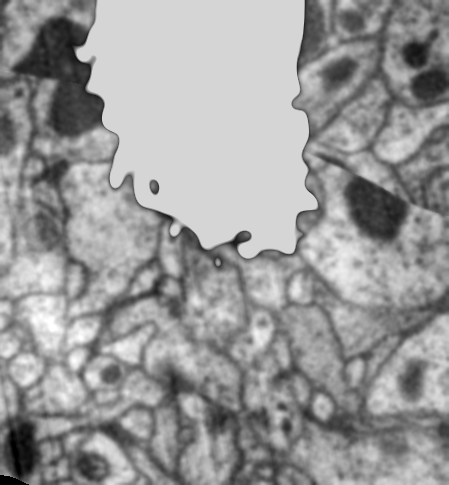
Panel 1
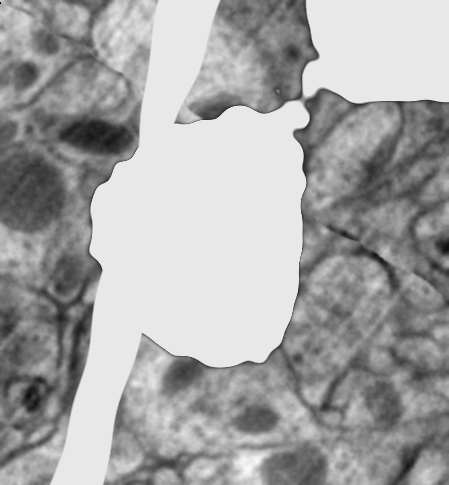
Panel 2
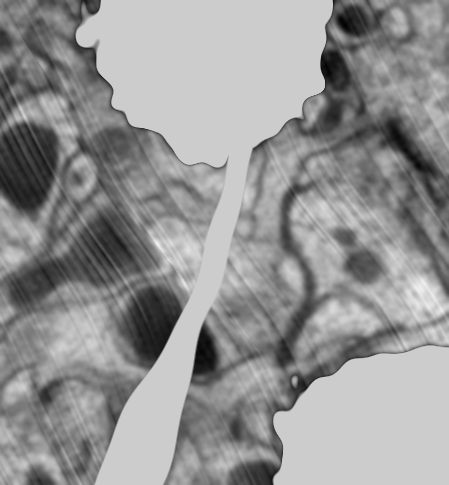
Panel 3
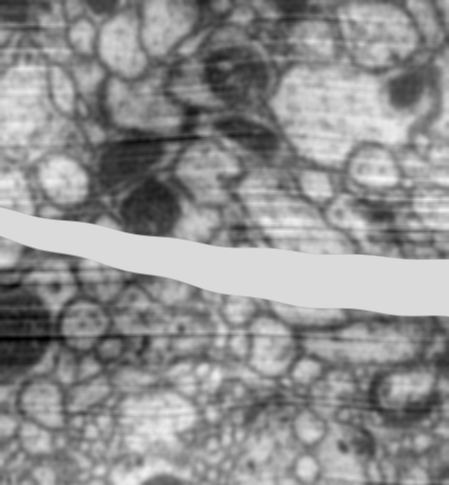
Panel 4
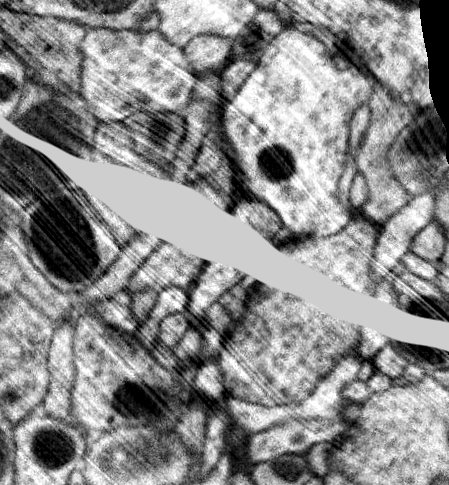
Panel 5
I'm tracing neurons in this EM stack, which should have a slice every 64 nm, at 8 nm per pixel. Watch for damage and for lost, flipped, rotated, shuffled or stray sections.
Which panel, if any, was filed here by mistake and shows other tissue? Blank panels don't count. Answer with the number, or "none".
4

